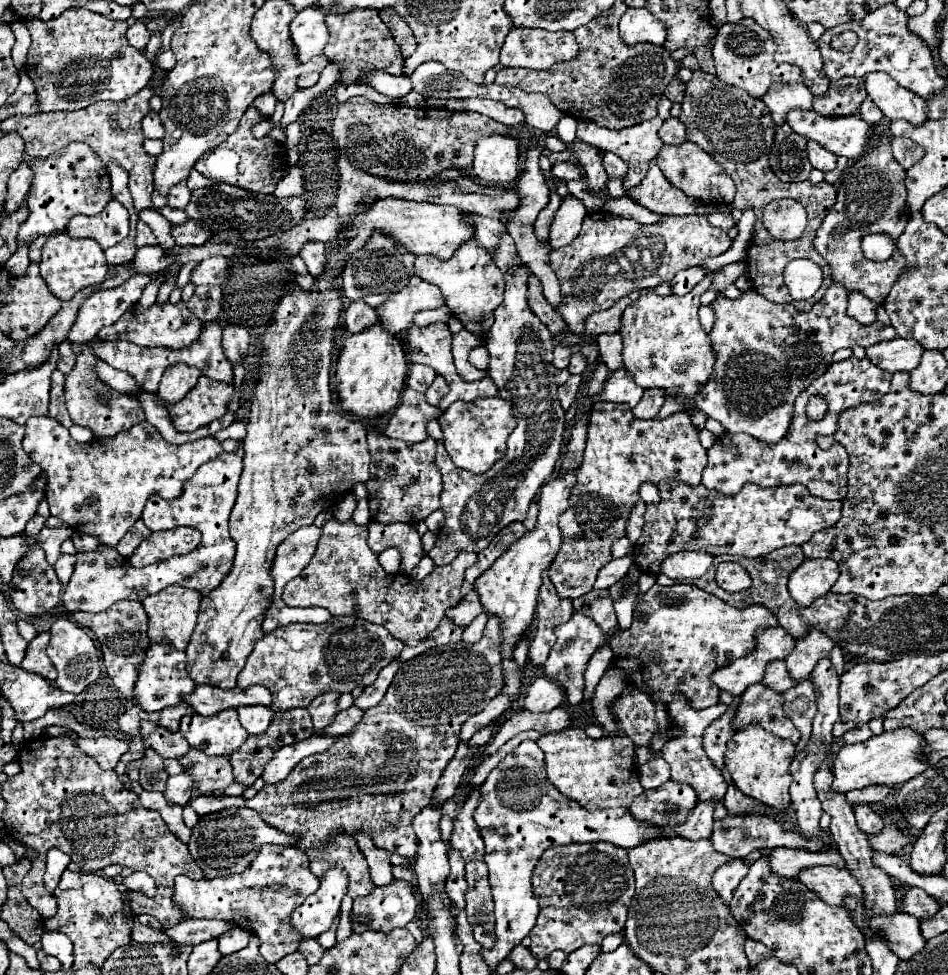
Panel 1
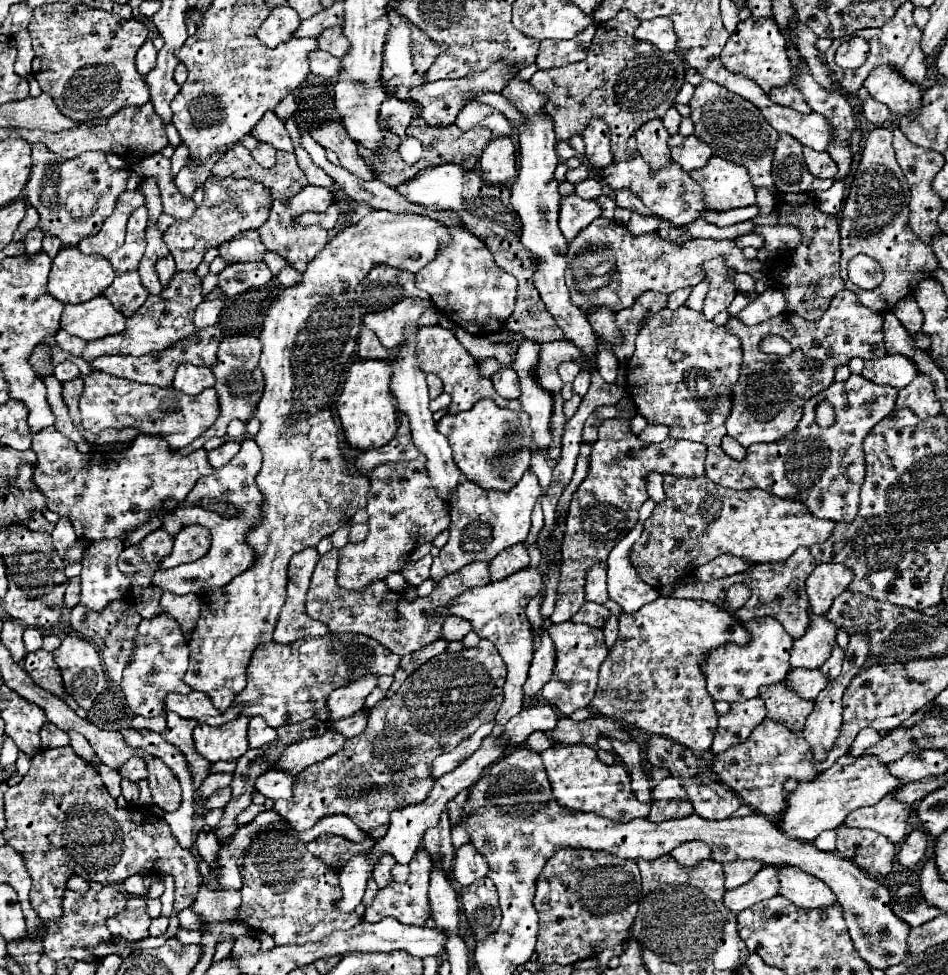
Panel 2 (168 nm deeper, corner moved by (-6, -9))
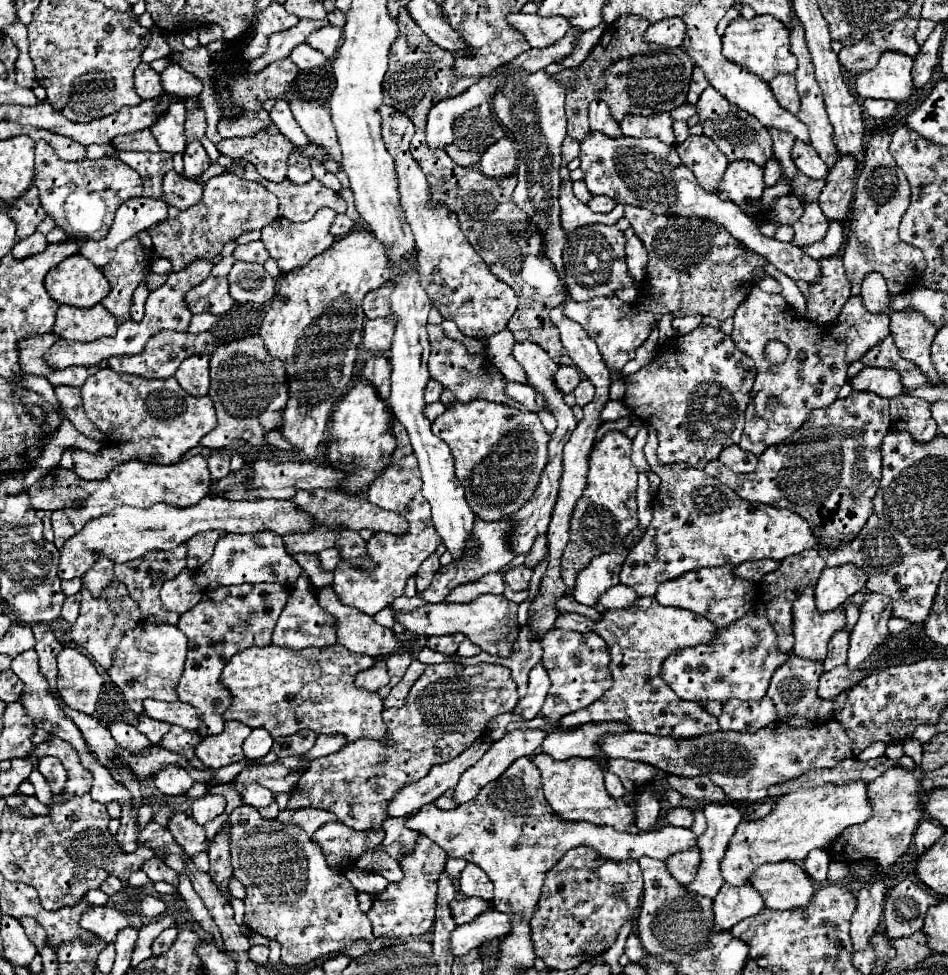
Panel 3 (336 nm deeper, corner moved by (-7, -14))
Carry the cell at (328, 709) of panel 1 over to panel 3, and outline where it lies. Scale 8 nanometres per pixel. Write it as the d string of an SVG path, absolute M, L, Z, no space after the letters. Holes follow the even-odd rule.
M376 661L376 665L372 669L366 669L366 671L356 675L354 685L362 687L362 689L366 689L370 693L376 693L378 689L386 687L388 681L390 681L390 677L388 677L388 671L386 671L386 663L384 661Z

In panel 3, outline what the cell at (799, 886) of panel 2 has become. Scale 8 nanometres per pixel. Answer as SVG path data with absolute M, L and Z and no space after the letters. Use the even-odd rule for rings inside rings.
M792 861L762 865L750 879L762 897L766 907L770 909L798 909L808 907L818 885L810 879L810 875Z

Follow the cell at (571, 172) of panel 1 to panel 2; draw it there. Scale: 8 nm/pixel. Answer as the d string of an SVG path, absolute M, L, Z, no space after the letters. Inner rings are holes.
M587 178L585 182L581 182L581 184L575 186L575 194L581 196L581 198L585 198L585 200L595 200L595 198L603 196L605 192L603 192L603 186L597 180Z

